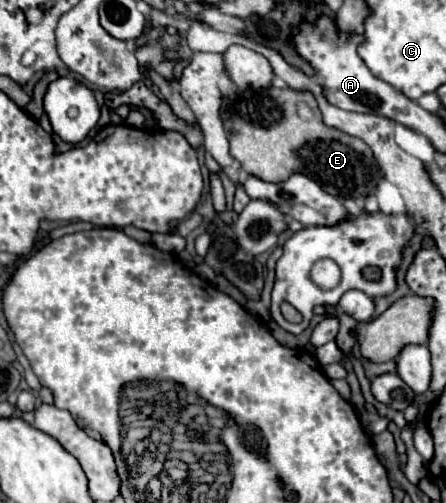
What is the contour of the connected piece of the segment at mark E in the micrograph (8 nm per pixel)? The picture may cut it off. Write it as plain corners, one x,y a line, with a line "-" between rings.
260,88
260,90
244,90
234,100
222,96
222,122
226,128
226,136
230,142
230,156
240,162
242,170
252,176
258,176
266,182
284,182
288,176
300,172
304,176
314,178
328,194
342,198
356,198
374,192
374,186
380,176
380,168
372,156
372,150
366,142
338,128
330,128
322,122
320,114
314,114
312,120
302,120
298,116
296,104
302,92
294,92
292,88

